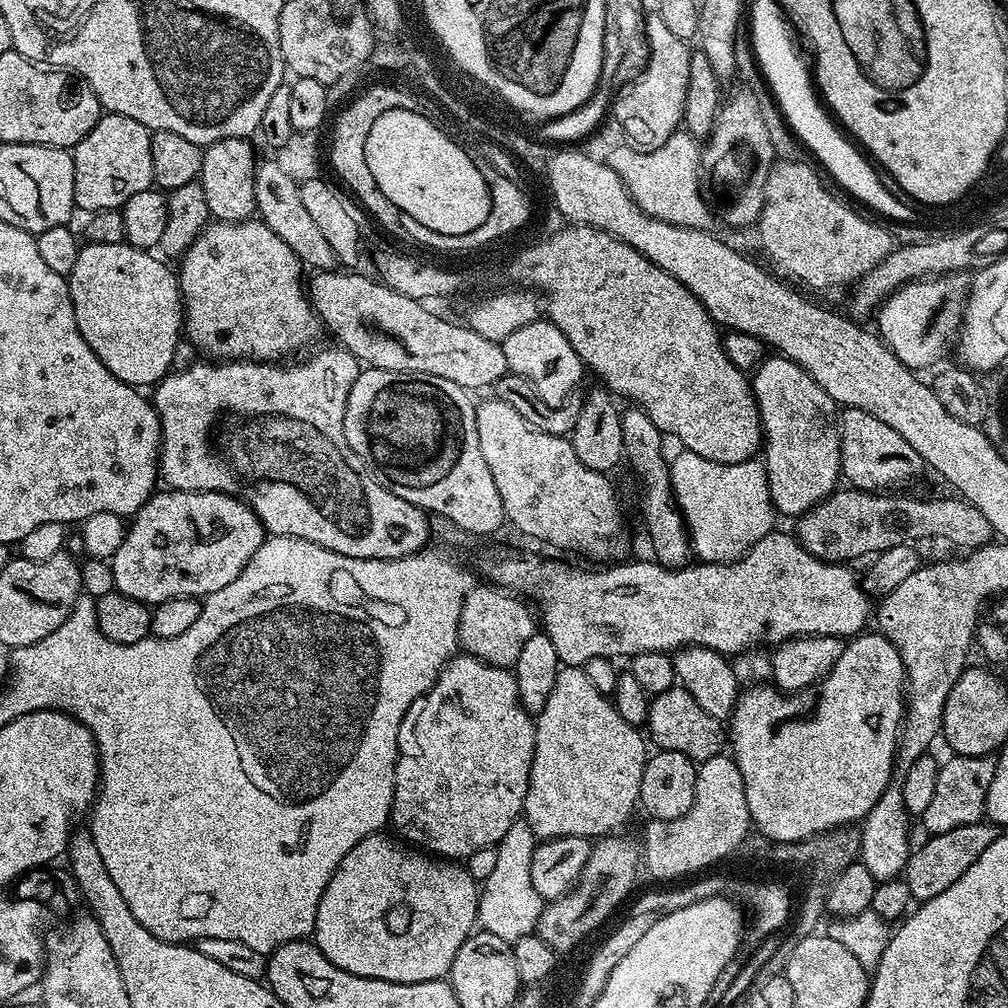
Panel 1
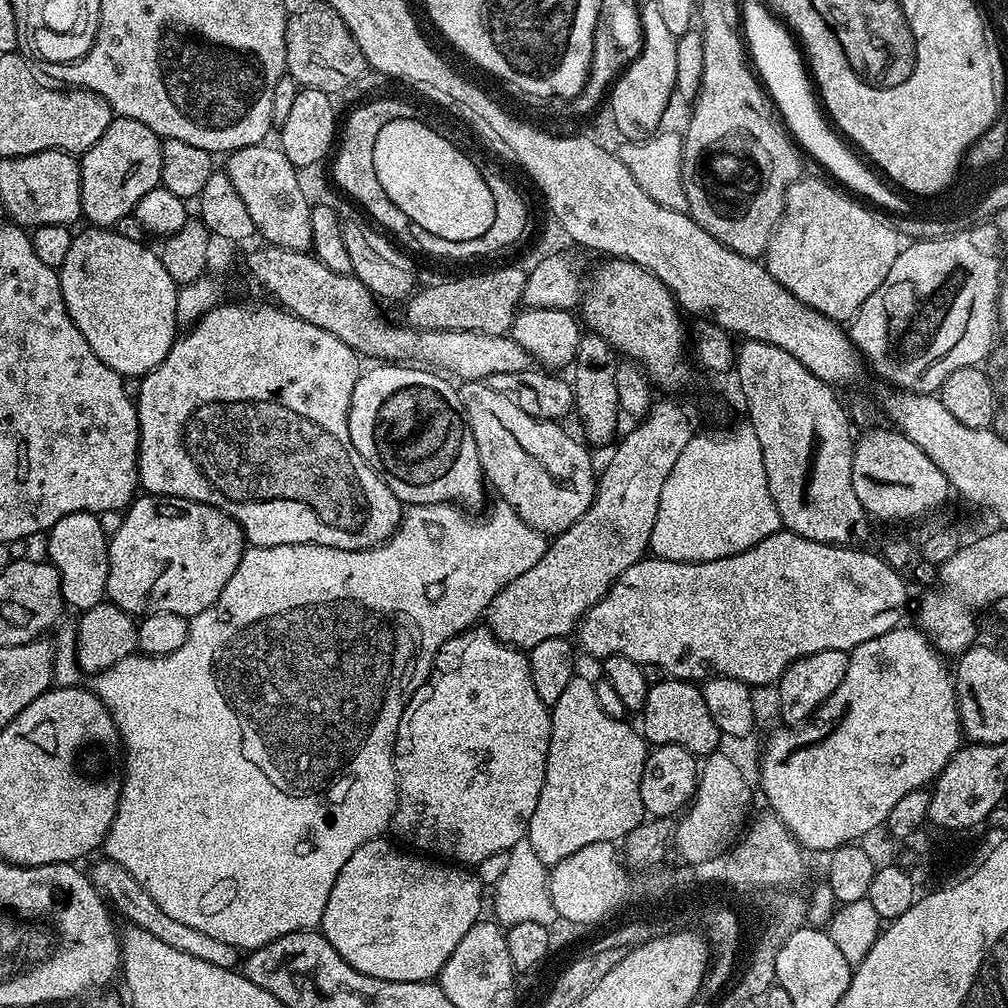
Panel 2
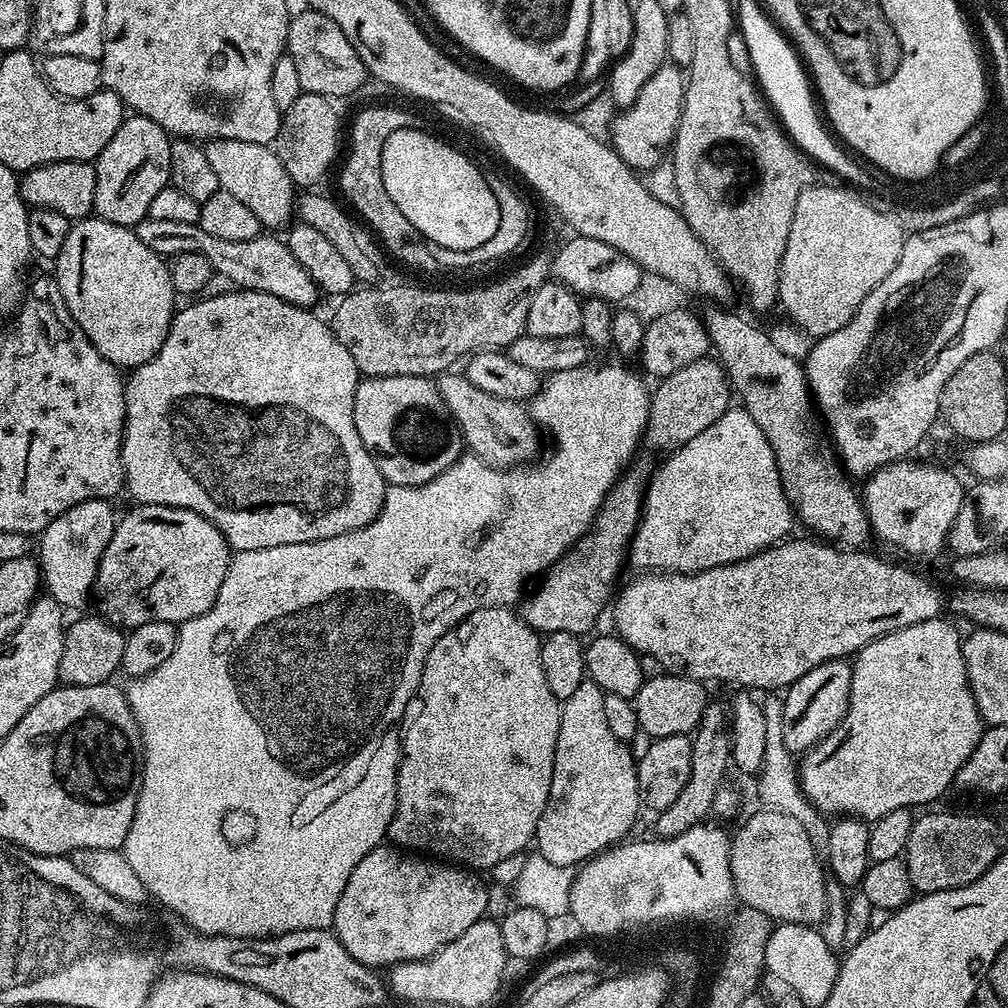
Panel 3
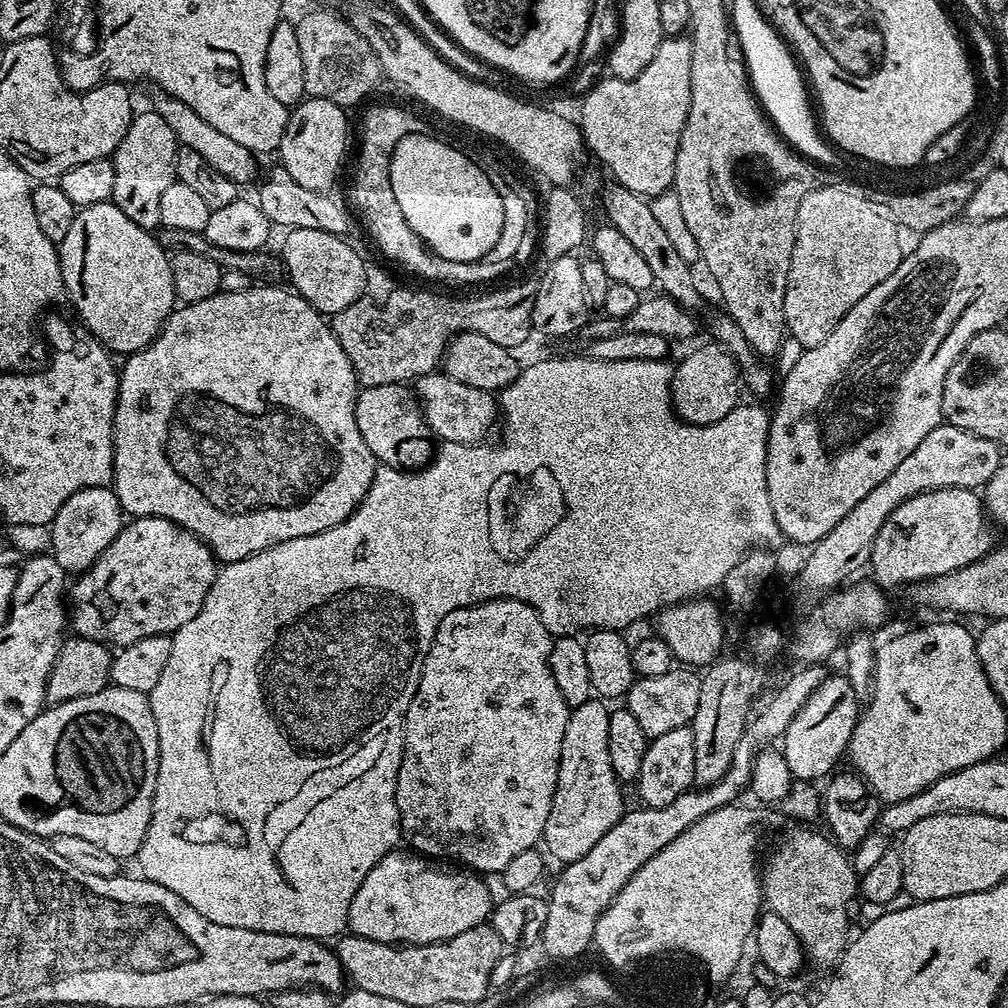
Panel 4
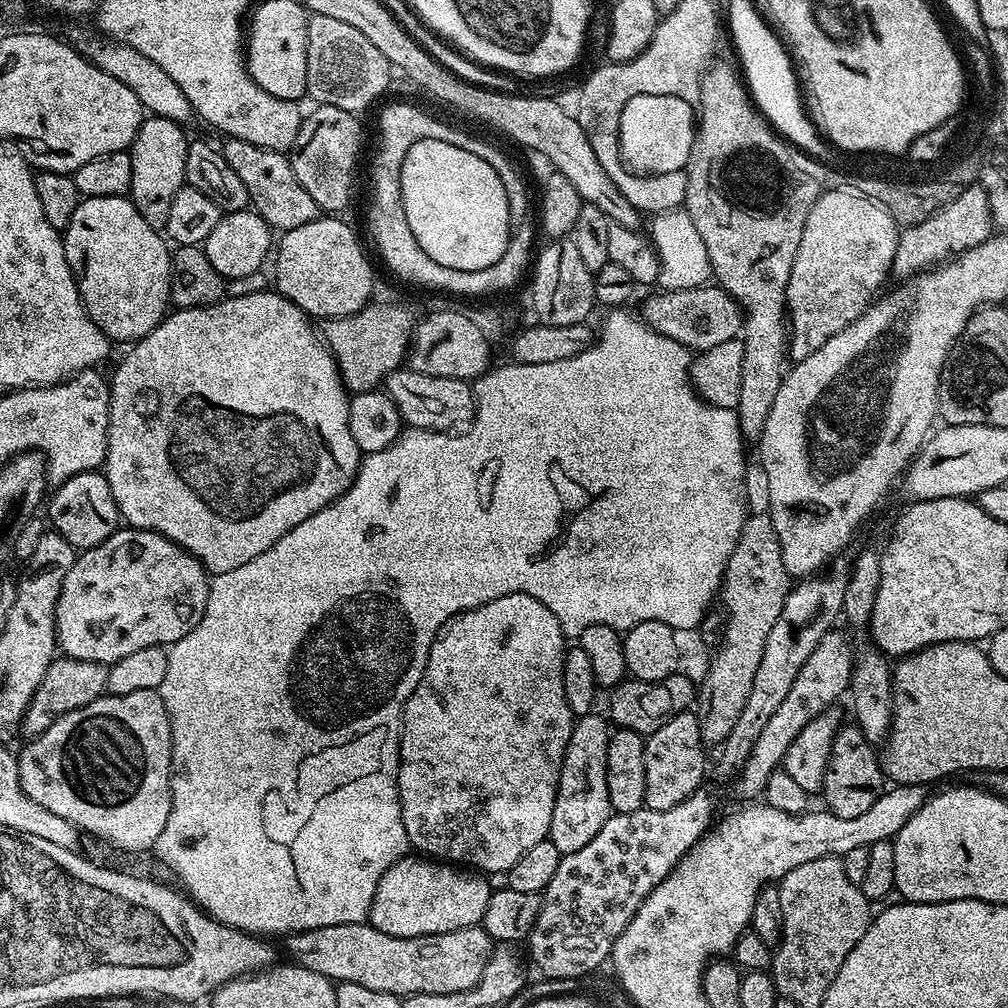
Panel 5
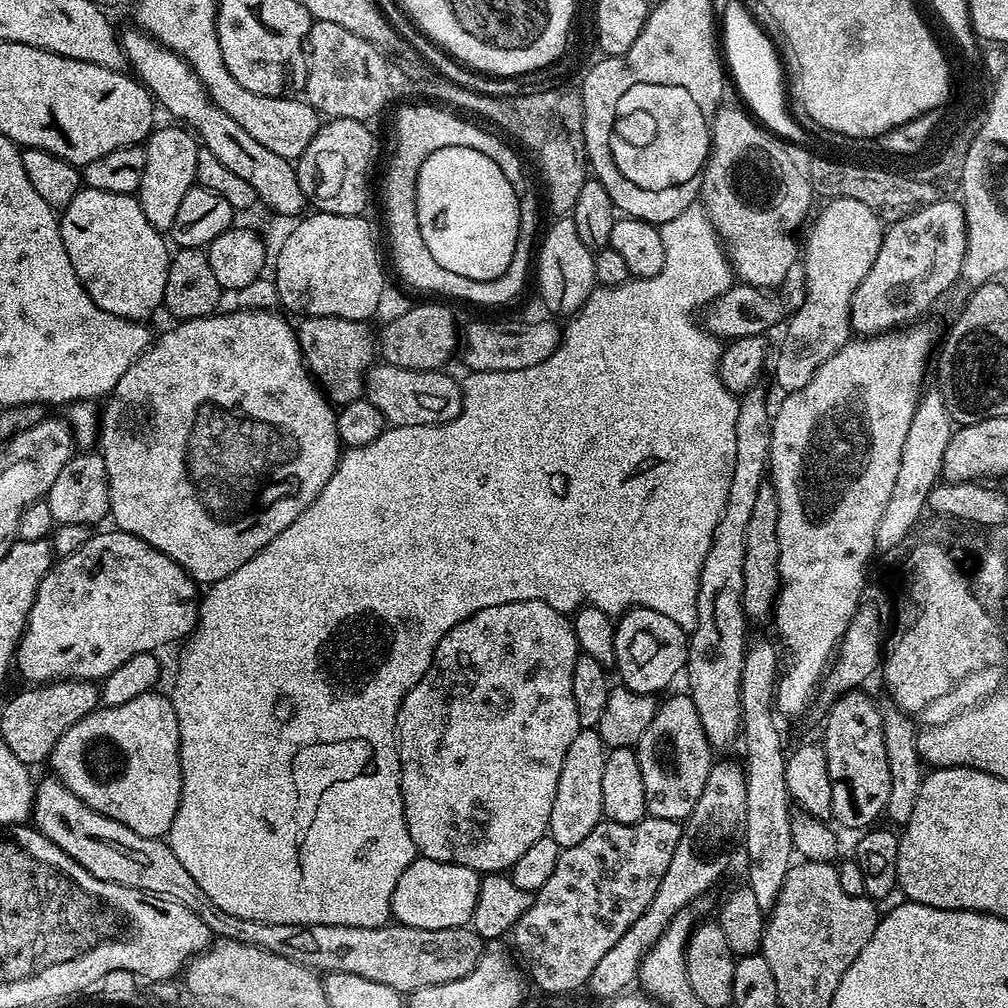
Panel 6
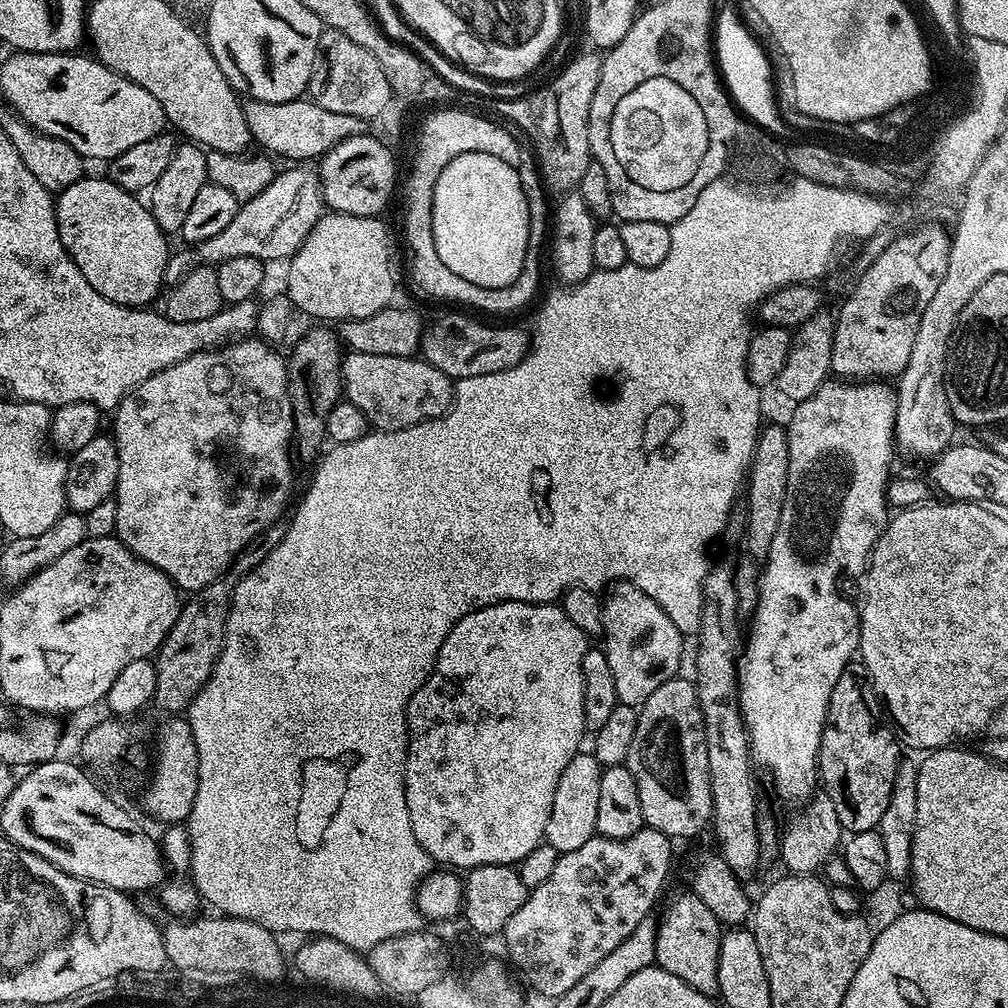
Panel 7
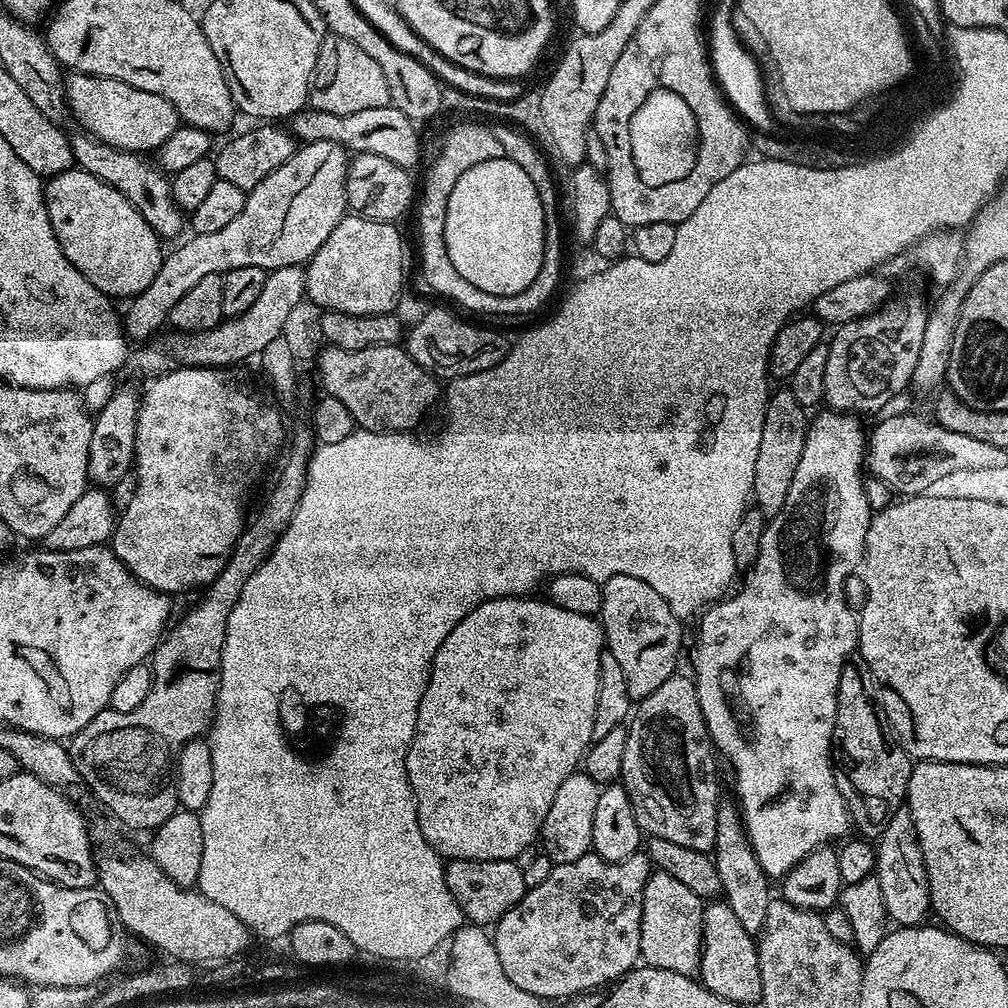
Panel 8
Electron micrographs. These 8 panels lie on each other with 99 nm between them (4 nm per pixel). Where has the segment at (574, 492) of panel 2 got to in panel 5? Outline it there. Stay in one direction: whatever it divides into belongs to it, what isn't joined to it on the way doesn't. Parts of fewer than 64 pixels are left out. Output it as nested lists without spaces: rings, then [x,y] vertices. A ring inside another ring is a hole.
[[[397,370],[388,375],[386,391],[394,402],[401,421],[408,428],[427,428],[429,432],[452,432],[459,429],[456,428],[459,424],[471,424],[476,414],[476,398],[472,395],[472,384],[466,380]]]

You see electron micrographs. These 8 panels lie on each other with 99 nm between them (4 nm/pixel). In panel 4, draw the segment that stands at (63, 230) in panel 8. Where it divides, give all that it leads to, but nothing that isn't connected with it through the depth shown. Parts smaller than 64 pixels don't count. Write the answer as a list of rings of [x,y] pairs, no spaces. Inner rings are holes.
[[[111,202],[95,204],[79,209],[66,238],[58,246],[60,269],[67,303],[76,307],[79,323],[95,336],[109,353],[141,352],[164,327],[164,321],[174,311],[177,303],[174,294],[174,278],[170,270],[170,256],[159,239],[149,229],[130,222],[122,210]]]

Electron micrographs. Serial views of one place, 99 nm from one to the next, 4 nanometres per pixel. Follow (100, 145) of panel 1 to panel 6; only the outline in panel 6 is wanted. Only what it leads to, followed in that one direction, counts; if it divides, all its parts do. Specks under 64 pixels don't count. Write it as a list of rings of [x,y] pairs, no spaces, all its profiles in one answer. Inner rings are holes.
[[[157,127],[143,145],[146,171],[142,173],[138,193],[142,214],[146,214],[146,222],[150,222],[150,226],[157,228],[161,234],[172,229],[174,217],[178,215],[178,205],[186,195],[186,190],[196,184],[196,167],[200,153],[197,137],[187,127],[172,127],[176,128]]]

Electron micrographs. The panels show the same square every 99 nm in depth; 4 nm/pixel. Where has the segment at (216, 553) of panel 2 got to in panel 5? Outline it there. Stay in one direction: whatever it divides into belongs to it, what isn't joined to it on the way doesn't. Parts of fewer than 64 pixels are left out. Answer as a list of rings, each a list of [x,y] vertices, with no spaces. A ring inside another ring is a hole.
[[[121,526],[116,529],[115,534],[110,538],[106,538],[106,542],[102,542],[93,548],[83,549],[77,555],[74,566],[70,566],[70,570],[62,582],[62,590],[56,603],[56,643],[59,651],[69,660],[85,660],[86,662],[98,662],[110,666],[138,650],[146,650],[146,646],[177,644],[179,640],[186,638],[186,634],[190,634],[190,630],[194,630],[194,626],[198,626],[198,622],[204,617],[206,602],[208,601],[209,583],[209,573],[204,571],[204,567],[201,566],[200,562],[195,560],[184,548],[178,547],[170,538],[166,538],[157,532],[147,532],[141,528]]]

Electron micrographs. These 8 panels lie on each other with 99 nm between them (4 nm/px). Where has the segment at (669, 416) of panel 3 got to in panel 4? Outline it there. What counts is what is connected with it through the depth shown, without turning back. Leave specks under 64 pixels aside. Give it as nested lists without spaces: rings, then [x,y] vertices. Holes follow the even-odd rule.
[[[707,342],[701,348],[696,348],[684,361],[675,365],[672,374],[672,409],[677,416],[688,424],[713,424],[726,414],[730,414],[741,403],[740,392],[742,393],[742,377],[740,367],[736,365],[730,353],[715,342]]]

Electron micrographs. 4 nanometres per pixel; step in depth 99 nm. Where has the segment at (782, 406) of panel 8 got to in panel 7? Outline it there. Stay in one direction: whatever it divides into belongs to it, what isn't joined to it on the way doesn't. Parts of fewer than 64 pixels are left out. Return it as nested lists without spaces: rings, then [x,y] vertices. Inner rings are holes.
[[[776,424],[761,427],[760,437],[752,452],[750,471],[746,477],[746,496],[748,492],[748,548],[747,555],[757,562],[768,558],[772,536],[778,534],[778,522],[782,522],[782,506],[786,502],[786,486],[790,470],[790,446],[788,434]]]

